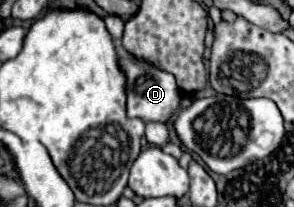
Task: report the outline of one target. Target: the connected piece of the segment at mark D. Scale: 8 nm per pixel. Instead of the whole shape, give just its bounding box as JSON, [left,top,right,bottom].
[120,56,182,124]

